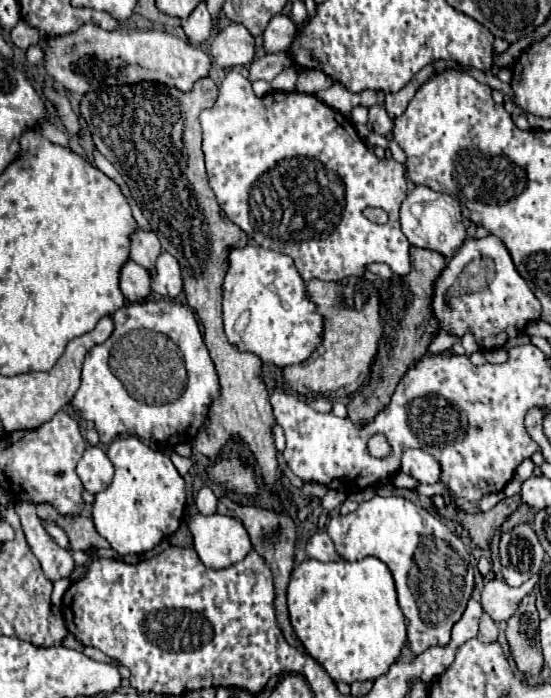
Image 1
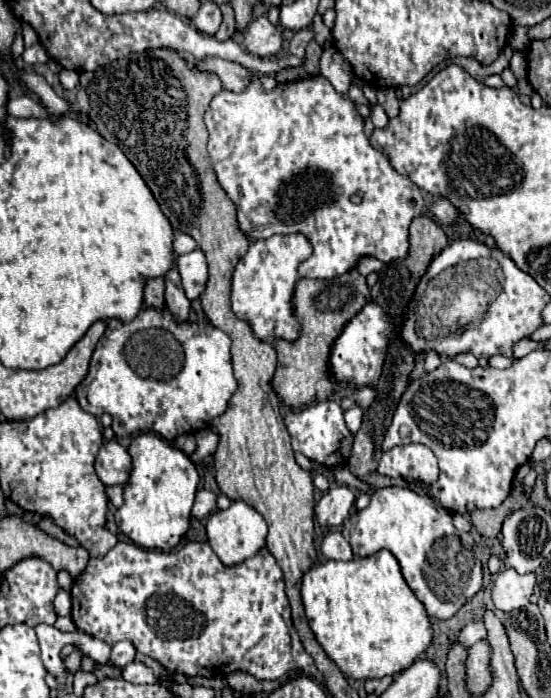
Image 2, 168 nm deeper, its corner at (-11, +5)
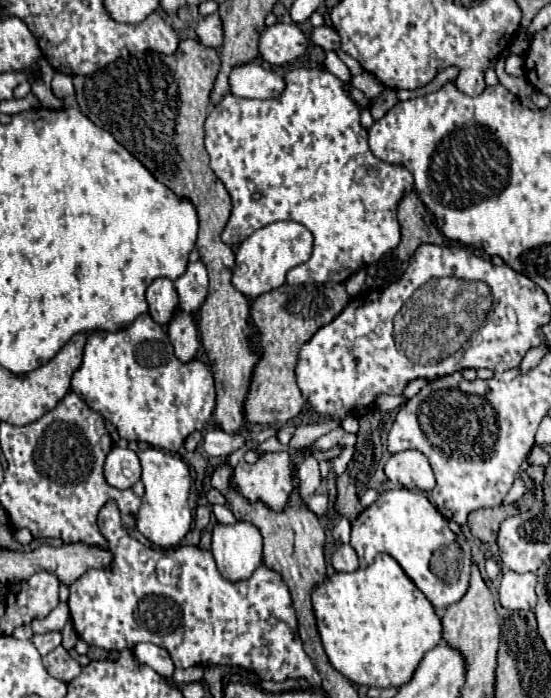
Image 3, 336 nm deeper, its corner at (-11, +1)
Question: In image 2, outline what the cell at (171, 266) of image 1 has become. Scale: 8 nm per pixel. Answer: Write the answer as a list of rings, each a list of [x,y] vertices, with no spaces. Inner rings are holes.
[[[199,249],[185,253],[185,255],[179,255],[177,269],[179,269],[181,279],[183,279],[183,291],[185,291],[187,299],[193,301],[195,297],[199,297],[203,293],[205,283],[207,283],[205,255]]]

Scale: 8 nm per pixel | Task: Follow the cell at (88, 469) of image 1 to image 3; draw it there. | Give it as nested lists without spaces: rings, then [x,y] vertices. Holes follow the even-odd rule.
[[[113,447],[105,461],[105,477],[117,489],[131,489],[141,479],[137,453],[127,447]]]

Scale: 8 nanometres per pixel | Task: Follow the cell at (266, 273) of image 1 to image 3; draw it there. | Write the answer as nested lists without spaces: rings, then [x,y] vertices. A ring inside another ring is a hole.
[[[277,221],[265,225],[247,237],[239,251],[235,253],[233,267],[233,285],[247,299],[255,299],[261,293],[271,291],[273,287],[281,287],[285,283],[285,275],[295,265],[301,265],[311,257],[311,233],[303,225],[295,225],[295,221]]]

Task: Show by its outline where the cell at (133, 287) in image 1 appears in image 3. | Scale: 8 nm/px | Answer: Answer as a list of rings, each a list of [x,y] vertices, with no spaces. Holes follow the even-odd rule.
[[[155,279],[147,289],[147,303],[149,303],[149,315],[159,323],[161,327],[167,327],[173,319],[173,313],[179,307],[177,293],[171,279]]]

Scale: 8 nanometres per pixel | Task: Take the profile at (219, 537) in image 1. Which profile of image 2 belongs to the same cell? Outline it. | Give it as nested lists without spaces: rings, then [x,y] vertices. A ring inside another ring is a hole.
[[[233,501],[229,509],[215,511],[207,523],[207,537],[209,545],[215,551],[215,555],[221,559],[223,565],[237,565],[249,557],[255,557],[261,547],[265,547],[265,535],[267,535],[267,523],[261,517],[257,509],[243,501]]]

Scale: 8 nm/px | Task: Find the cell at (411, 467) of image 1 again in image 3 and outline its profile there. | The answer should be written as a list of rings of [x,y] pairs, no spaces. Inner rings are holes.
[[[401,451],[391,455],[385,465],[385,475],[397,487],[431,491],[435,487],[435,475],[429,461],[419,451]]]

